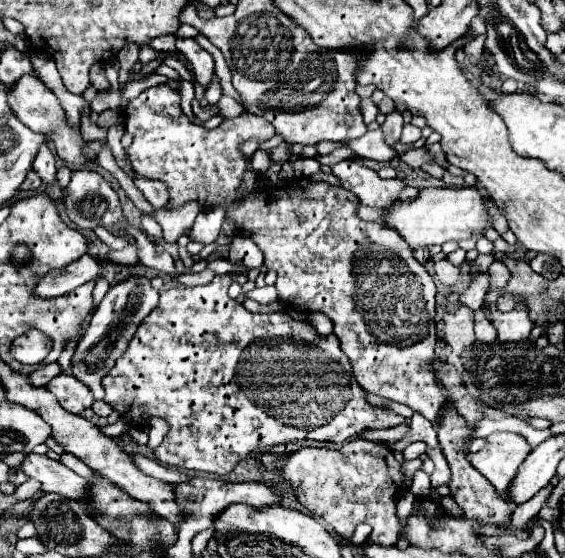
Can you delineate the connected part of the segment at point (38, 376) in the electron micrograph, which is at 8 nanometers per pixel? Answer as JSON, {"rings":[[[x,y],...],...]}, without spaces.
{"rings":[[[48,364],[48,366],[44,366],[44,368],[38,368],[38,370],[34,370],[32,374],[30,374],[30,380],[32,380],[32,384],[36,384],[36,386],[46,386],[54,376],[58,376],[60,374],[60,368],[58,368],[58,364]]]}

